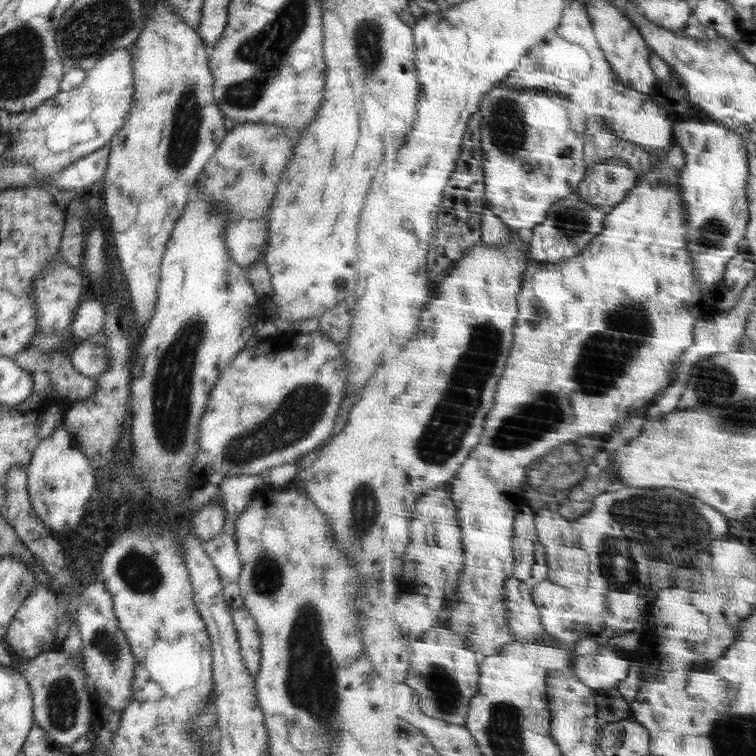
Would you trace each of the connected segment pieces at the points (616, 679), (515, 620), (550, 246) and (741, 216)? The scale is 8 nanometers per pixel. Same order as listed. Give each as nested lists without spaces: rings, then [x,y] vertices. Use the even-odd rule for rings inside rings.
[[[598,653],[576,655],[572,670],[582,679],[584,684],[597,691],[601,689],[615,689],[619,684],[628,678],[633,666],[632,659],[627,658],[628,654]]]
[[[515,576],[509,578],[505,589],[509,606],[510,626],[520,642],[543,644],[547,638],[547,628],[543,626],[541,610],[534,600],[533,592],[536,583],[523,581]]]
[[[574,193],[561,200],[549,212],[546,223],[534,229],[533,240],[530,242],[530,256],[537,261],[546,263],[561,263],[581,255],[589,244],[606,228],[608,218],[614,206],[594,206],[579,193]]]
[[[691,119],[677,123],[676,143],[687,152],[687,163],[681,176],[681,193],[690,221],[687,247],[693,258],[697,282],[706,290],[710,290],[710,294],[715,295],[717,285],[724,278],[728,265],[737,254],[740,254],[740,244],[746,238],[750,227],[751,210],[747,191],[751,171],[749,150],[740,133],[711,119]]]

